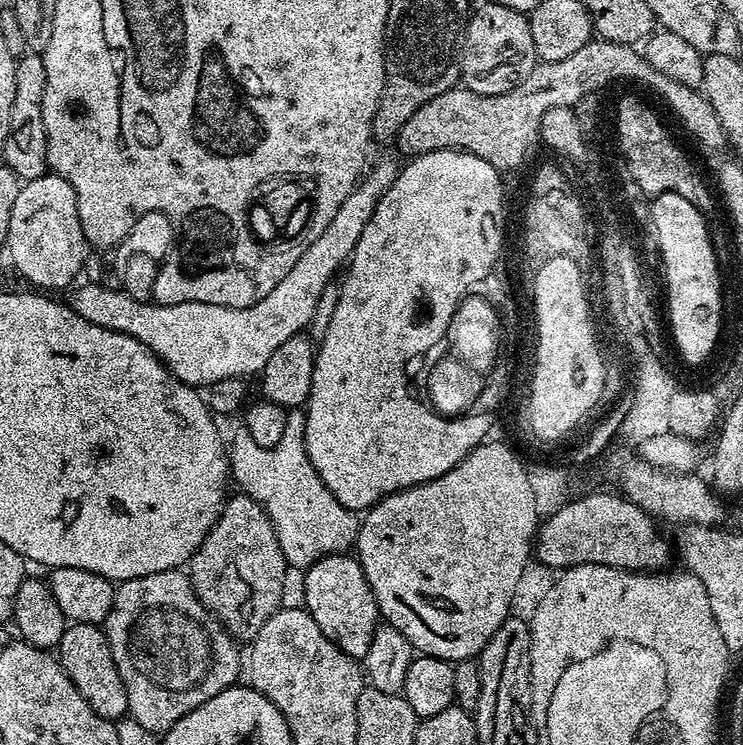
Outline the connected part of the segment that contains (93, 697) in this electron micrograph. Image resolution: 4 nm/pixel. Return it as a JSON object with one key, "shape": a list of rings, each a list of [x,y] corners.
{"shape":[[[69,623],[62,634],[58,659],[78,694],[86,698],[90,710],[113,722],[128,716],[126,686],[118,674],[114,654],[110,654],[110,642],[101,625]]]}

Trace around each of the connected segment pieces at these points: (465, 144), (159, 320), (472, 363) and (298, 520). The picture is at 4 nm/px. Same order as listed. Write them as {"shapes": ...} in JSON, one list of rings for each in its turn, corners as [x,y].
{"shapes":[[[[594,38],[590,42],[586,42],[586,46],[582,46],[582,50],[578,50],[578,54],[570,54],[570,58],[562,58],[562,62],[540,62],[537,63],[534,70],[530,70],[530,74],[526,74],[526,78],[522,78],[522,82],[518,82],[518,86],[514,86],[506,94],[494,94],[493,96],[483,96],[482,94],[474,94],[469,88],[463,86],[457,86],[446,90],[442,94],[438,94],[438,98],[430,98],[430,102],[426,102],[426,106],[418,106],[418,110],[414,110],[413,116],[406,122],[406,126],[402,126],[402,130],[397,134],[394,144],[405,152],[405,157],[411,158],[413,156],[421,156],[427,152],[433,152],[434,150],[454,150],[455,152],[469,152],[474,154],[478,158],[482,158],[482,162],[490,162],[490,166],[494,166],[497,170],[511,170],[519,169],[524,163],[523,160],[527,158],[532,152],[532,147],[536,142],[541,139],[540,137],[540,123],[544,119],[544,115],[550,110],[554,110],[556,107],[572,107],[583,101],[584,96],[592,93],[599,93],[602,88],[606,87],[611,80],[637,80],[640,84],[645,84],[652,92],[657,92],[666,103],[672,107],[672,112],[678,119],[684,123],[684,128],[697,140],[700,144],[705,144],[708,148],[724,148],[726,141],[724,139],[724,131],[722,126],[718,122],[718,118],[714,114],[714,110],[710,106],[710,102],[694,88],[687,88],[682,86],[682,82],[674,82],[674,78],[666,78],[666,74],[658,74],[658,70],[654,70],[654,66],[650,66],[648,62],[644,60],[643,55],[631,44],[619,44],[618,42],[610,42],[609,40],[602,40]]],[[[380,160],[376,165],[374,164],[361,176],[360,183],[350,194],[350,198],[346,198],[346,202],[338,206],[338,214],[334,214],[330,226],[326,226],[325,232],[311,246],[306,246],[302,258],[298,258],[298,263],[291,268],[290,274],[286,274],[286,278],[282,278],[282,282],[278,282],[278,286],[274,286],[274,290],[270,290],[270,294],[266,294],[262,302],[254,302],[254,306],[231,308],[214,306],[210,302],[157,304],[147,299],[139,300],[138,297],[131,296],[131,291],[110,289],[103,282],[97,282],[97,284],[82,285],[73,294],[72,300],[70,299],[70,307],[79,316],[86,318],[86,322],[94,322],[94,326],[130,334],[130,338],[138,338],[138,342],[145,344],[184,384],[207,386],[220,382],[222,378],[255,377],[266,366],[270,354],[274,354],[274,350],[278,350],[278,346],[282,346],[286,338],[301,335],[307,329],[304,327],[315,318],[316,311],[320,308],[320,299],[323,298],[332,275],[336,271],[339,273],[347,265],[354,246],[358,246],[358,238],[362,238],[362,230],[366,230],[366,222],[370,222],[370,216],[374,214],[374,208],[378,206],[382,194],[386,194],[386,190],[394,182],[398,164],[392,160]]],[[[477,294],[461,299],[445,336],[448,350],[426,374],[426,398],[433,411],[451,418],[465,415],[470,410],[489,371],[496,363],[501,335],[501,317],[486,299]]],[[[304,408],[288,409],[282,439],[278,446],[267,448],[258,446],[258,442],[250,438],[250,430],[246,430],[239,415],[216,416],[216,429],[228,453],[231,479],[243,495],[263,504],[274,526],[274,534],[278,534],[278,546],[285,560],[299,570],[306,570],[327,556],[347,553],[356,543],[361,521],[361,517],[342,506],[342,502],[330,494],[326,482],[318,478],[318,470],[314,470],[306,454],[305,426]]]]}

